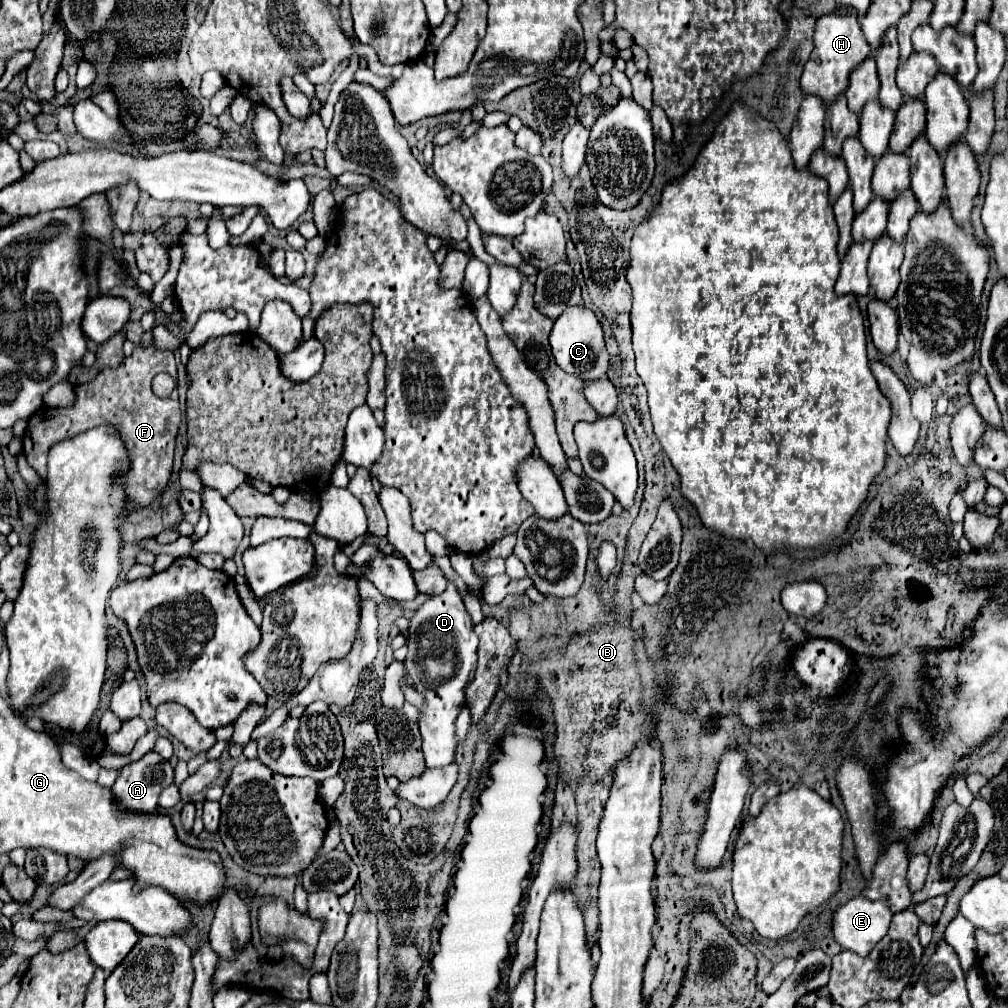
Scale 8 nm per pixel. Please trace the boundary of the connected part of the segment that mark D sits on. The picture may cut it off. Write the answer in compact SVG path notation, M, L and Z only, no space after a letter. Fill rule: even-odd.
M454 583L446 585L446 591L434 599L428 599L420 609L416 609L408 621L408 655L404 659L406 667L406 677L412 681L412 687L424 697L424 705L418 709L420 711L420 733L422 733L422 747L424 747L424 761L426 767L446 767L454 761L454 751L456 751L456 717L460 715L464 703L466 703L466 687L474 679L476 671L476 647L478 647L478 637L474 633L474 623L472 617L468 615L460 589ZM448 663L454 665L454 671L444 671Z

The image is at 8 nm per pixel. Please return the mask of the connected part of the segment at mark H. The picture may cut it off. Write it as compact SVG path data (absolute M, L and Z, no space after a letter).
M838 7L834 11L820 15L816 19L814 51L804 65L804 73L800 81L804 95L816 95L824 103L832 103L840 93L846 91L850 71L856 65L860 65L866 59L866 55L870 55L870 47L860 31L856 11L844 11L844 7Z

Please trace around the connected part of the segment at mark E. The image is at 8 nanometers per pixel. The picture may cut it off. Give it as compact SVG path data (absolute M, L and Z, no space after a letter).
M856 897L842 905L834 915L834 939L842 949L866 957L872 947L888 933L892 911L888 901L868 901Z

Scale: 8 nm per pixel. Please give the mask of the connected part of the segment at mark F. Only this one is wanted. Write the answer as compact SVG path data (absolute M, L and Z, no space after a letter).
M136 345L134 353L126 357L116 369L102 369L98 377L88 383L76 385L74 395L76 401L72 407L40 407L32 419L28 419L28 427L22 435L22 445L30 467L40 475L46 483L46 457L52 445L58 441L76 437L90 427L110 425L124 439L124 447L128 451L130 467L122 473L122 489L126 493L126 511L138 511L148 507L158 495L164 493L170 475L172 475L172 459L174 459L174 443L180 425L180 407L178 407L178 389L172 395L160 399L152 393L152 377L158 373L168 373L177 382L177 365L174 353L168 349L158 349L154 345L142 347Z

